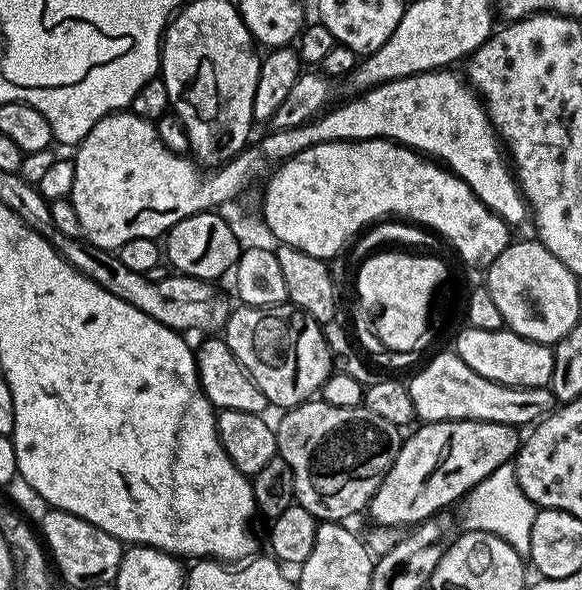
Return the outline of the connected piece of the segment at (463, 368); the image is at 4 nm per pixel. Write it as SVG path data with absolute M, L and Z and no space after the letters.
M456 351L437 353L413 378L408 378L413 412L422 422L486 421L514 427L532 426L558 408L552 388L543 385L504 385L479 375Z

